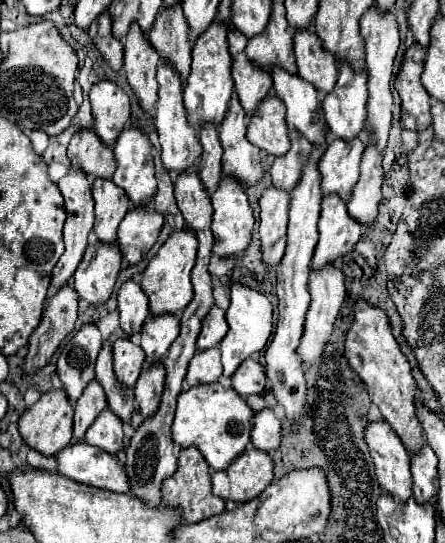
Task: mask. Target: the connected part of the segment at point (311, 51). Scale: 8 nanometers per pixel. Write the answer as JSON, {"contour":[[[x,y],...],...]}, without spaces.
{"contour":[[[295,31],[295,57],[297,73],[315,85],[315,89],[329,93],[337,79],[335,57],[323,51],[323,43],[315,31]]]}

